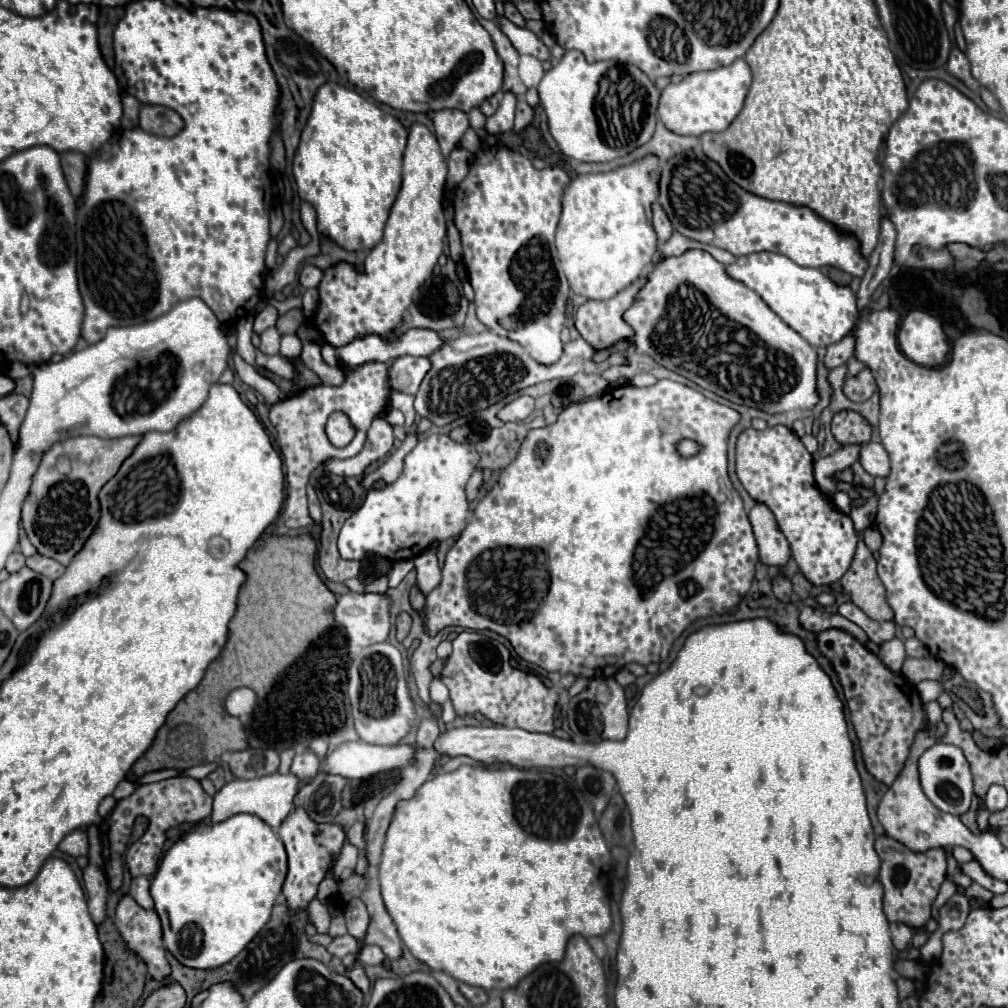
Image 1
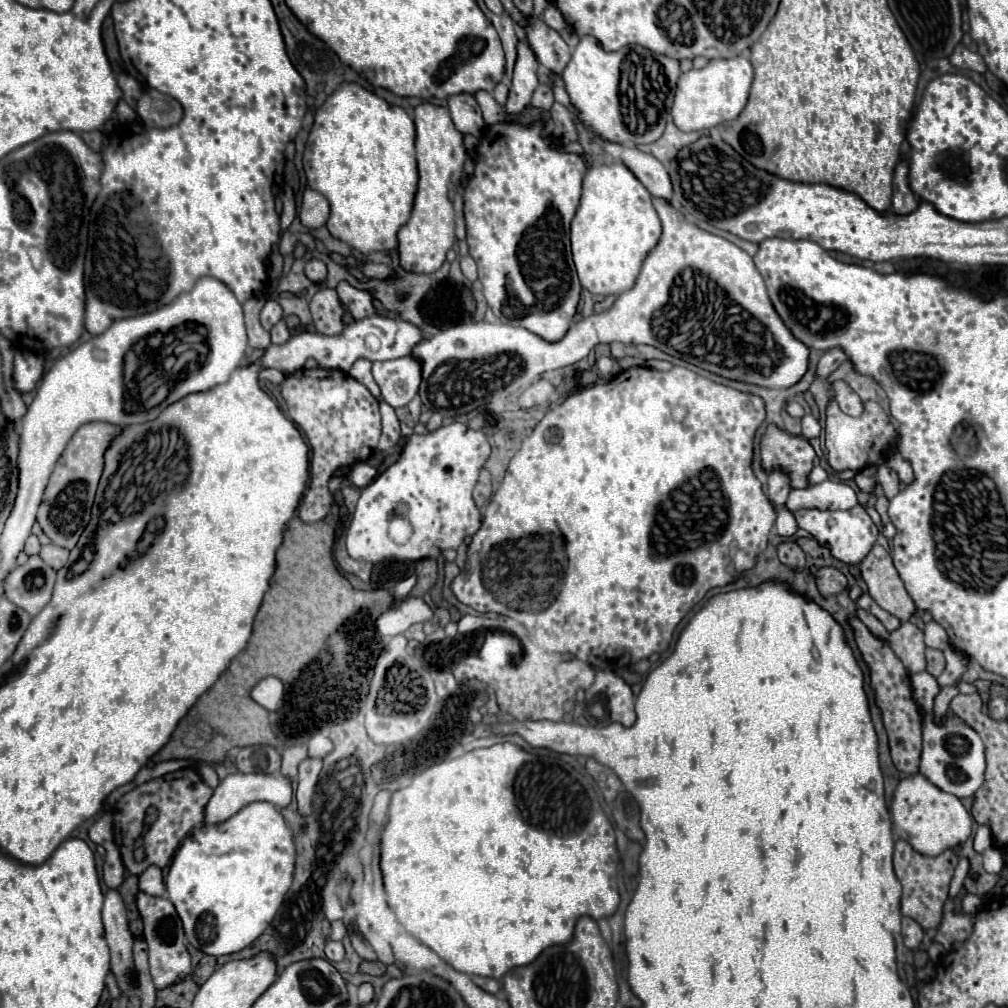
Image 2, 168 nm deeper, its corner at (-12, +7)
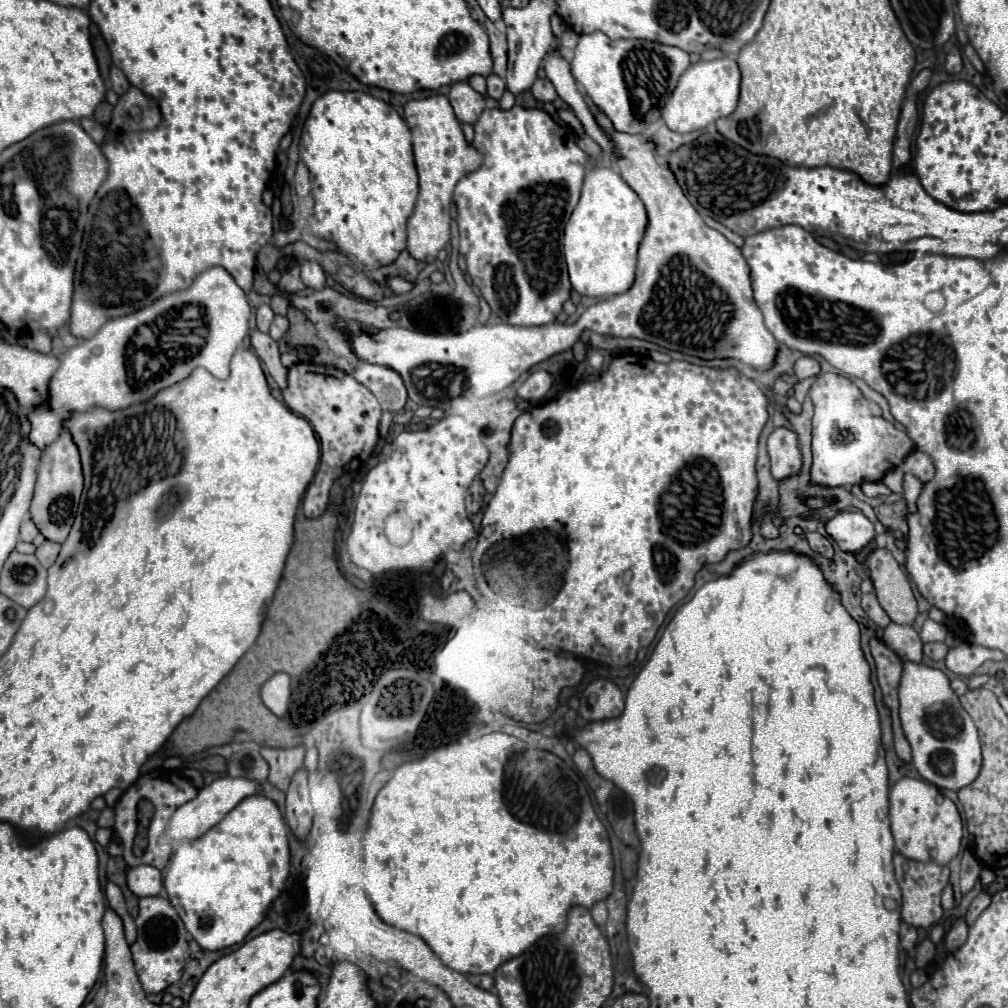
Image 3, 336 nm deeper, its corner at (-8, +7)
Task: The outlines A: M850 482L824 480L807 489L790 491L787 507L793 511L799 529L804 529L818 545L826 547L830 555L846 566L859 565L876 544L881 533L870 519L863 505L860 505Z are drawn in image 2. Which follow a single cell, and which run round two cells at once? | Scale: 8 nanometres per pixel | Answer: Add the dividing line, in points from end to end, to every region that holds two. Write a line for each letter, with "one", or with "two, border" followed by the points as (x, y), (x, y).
A: two, border (858, 504), (846, 509), (803, 507), (793, 512)

